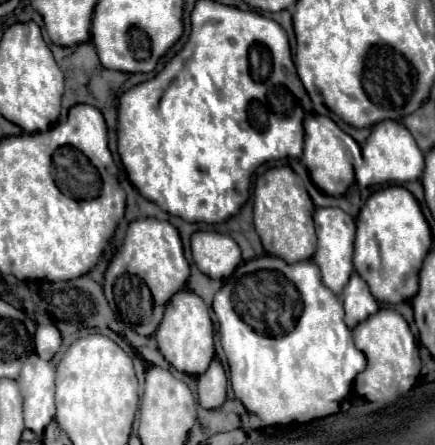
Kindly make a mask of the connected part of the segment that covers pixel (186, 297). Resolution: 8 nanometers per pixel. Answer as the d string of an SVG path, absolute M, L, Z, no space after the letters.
M189 289L175 293L171 297L171 301L167 303L163 321L159 323L159 329L155 333L159 351L163 353L167 363L171 363L177 371L183 371L189 375L201 375L203 371L207 371L207 367L215 355L213 337L215 337L213 321L209 317L209 309L207 309L205 301Z

